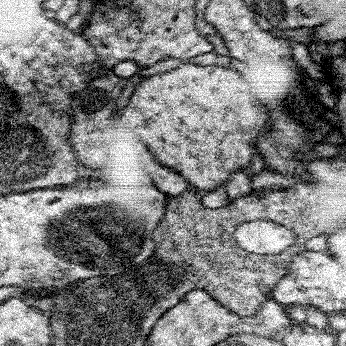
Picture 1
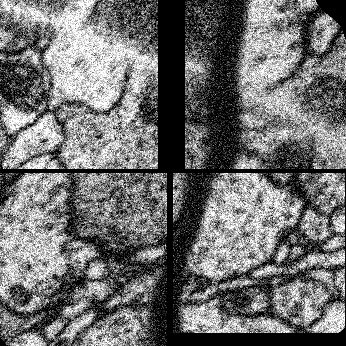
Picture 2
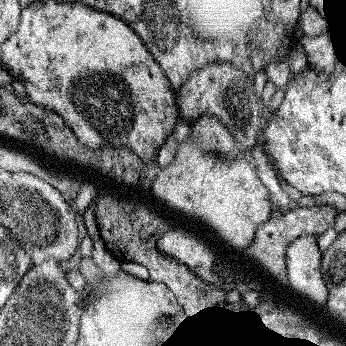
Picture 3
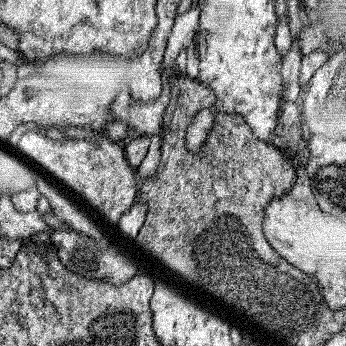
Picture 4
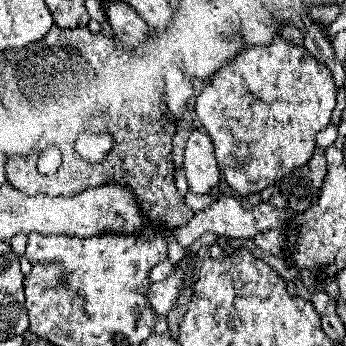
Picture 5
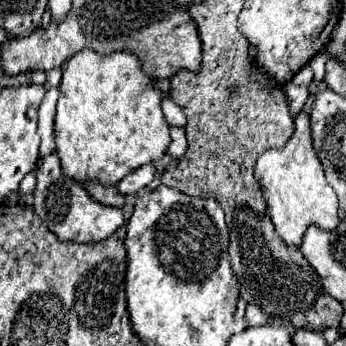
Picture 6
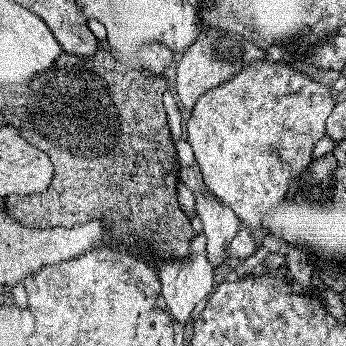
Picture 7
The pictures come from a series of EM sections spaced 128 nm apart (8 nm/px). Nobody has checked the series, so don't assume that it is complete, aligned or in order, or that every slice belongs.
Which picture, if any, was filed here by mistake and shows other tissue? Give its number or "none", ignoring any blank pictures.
none

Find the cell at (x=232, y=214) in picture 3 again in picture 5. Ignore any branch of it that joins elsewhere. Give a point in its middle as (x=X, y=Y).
(x=264, y=112)

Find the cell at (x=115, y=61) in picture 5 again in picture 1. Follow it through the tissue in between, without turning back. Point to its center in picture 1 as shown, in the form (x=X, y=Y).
(x=194, y=251)

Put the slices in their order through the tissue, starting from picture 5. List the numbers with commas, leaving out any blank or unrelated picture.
5, 7, 2, 4, 1, 6, 3

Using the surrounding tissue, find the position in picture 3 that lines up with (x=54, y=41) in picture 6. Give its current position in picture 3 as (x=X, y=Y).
(x=306, y=238)

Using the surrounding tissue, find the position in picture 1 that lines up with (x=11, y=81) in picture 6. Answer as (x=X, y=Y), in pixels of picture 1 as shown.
(x=211, y=23)

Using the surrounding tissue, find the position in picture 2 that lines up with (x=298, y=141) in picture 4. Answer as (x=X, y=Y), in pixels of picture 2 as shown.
(x=27, y=146)

